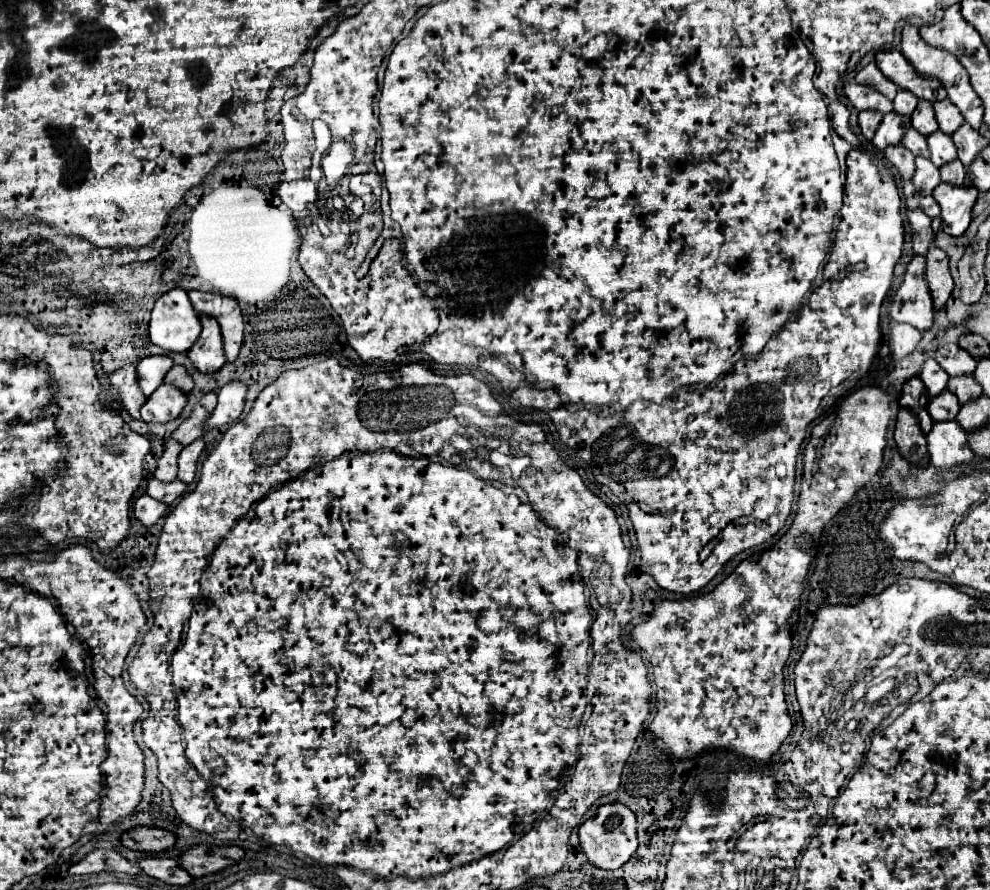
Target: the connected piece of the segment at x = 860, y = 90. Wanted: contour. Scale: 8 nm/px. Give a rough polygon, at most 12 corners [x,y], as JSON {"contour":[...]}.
{"contour":[[844,84],[844,94],[858,112],[878,110],[888,114],[892,102],[874,88]]}

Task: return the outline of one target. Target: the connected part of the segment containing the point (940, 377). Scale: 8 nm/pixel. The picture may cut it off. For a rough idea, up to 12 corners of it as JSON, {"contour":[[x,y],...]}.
{"contour":[[928,358],[920,380],[930,396],[946,390],[948,374]]}

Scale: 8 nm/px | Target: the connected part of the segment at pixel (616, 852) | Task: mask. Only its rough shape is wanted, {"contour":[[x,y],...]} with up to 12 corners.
{"contour":[[600,806],[580,830],[588,862],[618,870],[638,848],[636,816]]}

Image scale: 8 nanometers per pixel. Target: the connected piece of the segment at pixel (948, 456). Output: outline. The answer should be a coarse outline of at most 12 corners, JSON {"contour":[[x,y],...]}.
{"contour":[[936,422],[926,434],[938,470],[974,462],[958,422]]}

